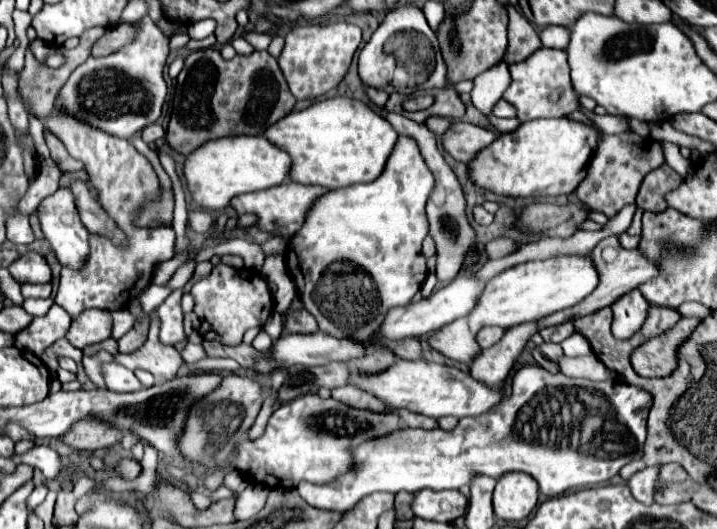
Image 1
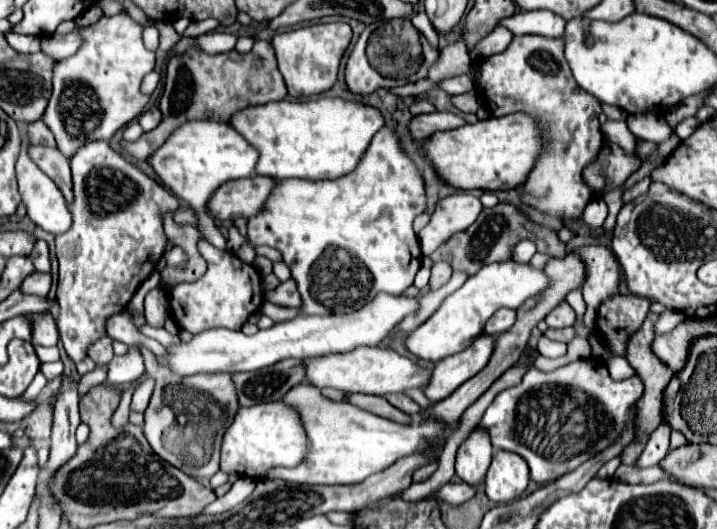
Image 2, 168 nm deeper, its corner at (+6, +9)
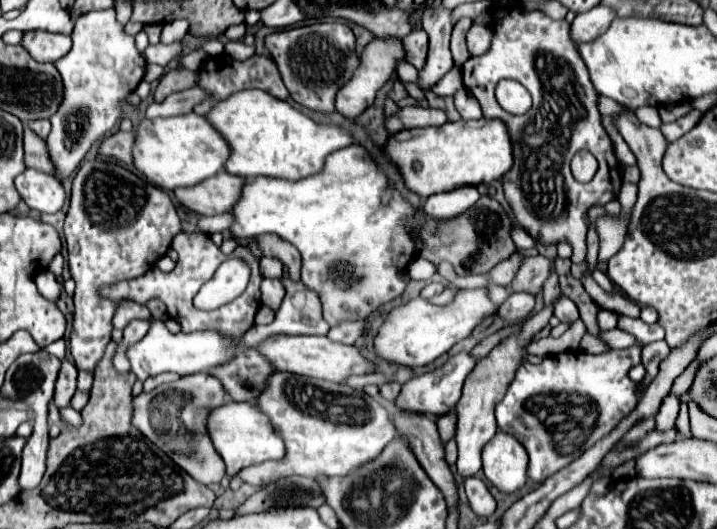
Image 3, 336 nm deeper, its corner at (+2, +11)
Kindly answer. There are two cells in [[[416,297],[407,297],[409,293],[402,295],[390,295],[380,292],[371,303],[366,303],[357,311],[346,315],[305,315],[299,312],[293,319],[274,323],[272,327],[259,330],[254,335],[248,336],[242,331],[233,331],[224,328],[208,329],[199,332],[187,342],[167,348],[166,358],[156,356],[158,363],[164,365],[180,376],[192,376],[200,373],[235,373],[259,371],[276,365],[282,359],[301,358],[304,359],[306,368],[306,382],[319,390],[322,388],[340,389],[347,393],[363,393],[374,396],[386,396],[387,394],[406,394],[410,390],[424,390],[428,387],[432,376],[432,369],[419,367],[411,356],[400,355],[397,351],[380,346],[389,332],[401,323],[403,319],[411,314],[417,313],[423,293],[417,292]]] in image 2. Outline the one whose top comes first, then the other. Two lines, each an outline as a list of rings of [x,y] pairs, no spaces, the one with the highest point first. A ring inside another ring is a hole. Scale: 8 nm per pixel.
[[[380,292],[371,303],[366,303],[357,311],[346,315],[305,315],[299,312],[293,319],[274,323],[272,327],[259,330],[248,336],[242,331],[224,328],[208,329],[199,332],[187,342],[167,348],[166,358],[156,356],[158,363],[164,365],[180,376],[192,376],[200,373],[235,373],[259,371],[276,365],[282,359],[310,359],[325,357],[338,353],[347,353],[357,347],[380,346],[389,332],[411,314],[417,313],[423,293],[417,292],[416,297],[390,295]]]
[[[362,346],[347,353],[305,359],[304,365],[306,382],[319,390],[330,387],[347,391],[347,393],[363,393],[374,396],[406,394],[410,390],[422,391],[428,387],[432,376],[432,369],[419,367],[413,362],[411,356],[400,355],[397,351],[382,346]]]

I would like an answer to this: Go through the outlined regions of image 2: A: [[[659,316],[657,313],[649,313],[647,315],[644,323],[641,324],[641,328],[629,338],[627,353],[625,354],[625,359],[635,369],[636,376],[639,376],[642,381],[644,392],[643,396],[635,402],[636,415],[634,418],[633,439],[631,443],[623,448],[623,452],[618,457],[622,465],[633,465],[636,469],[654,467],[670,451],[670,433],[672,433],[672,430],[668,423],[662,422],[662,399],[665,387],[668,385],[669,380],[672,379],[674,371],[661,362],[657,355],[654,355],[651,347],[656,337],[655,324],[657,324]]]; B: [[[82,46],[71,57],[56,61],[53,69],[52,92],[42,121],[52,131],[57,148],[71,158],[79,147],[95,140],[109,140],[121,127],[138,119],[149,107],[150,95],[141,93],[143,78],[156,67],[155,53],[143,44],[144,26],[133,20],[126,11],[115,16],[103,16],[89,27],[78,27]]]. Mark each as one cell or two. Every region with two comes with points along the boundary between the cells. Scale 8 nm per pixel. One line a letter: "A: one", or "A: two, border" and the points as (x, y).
A: two, border (661, 421), (650, 434), (633, 465)
B: one

